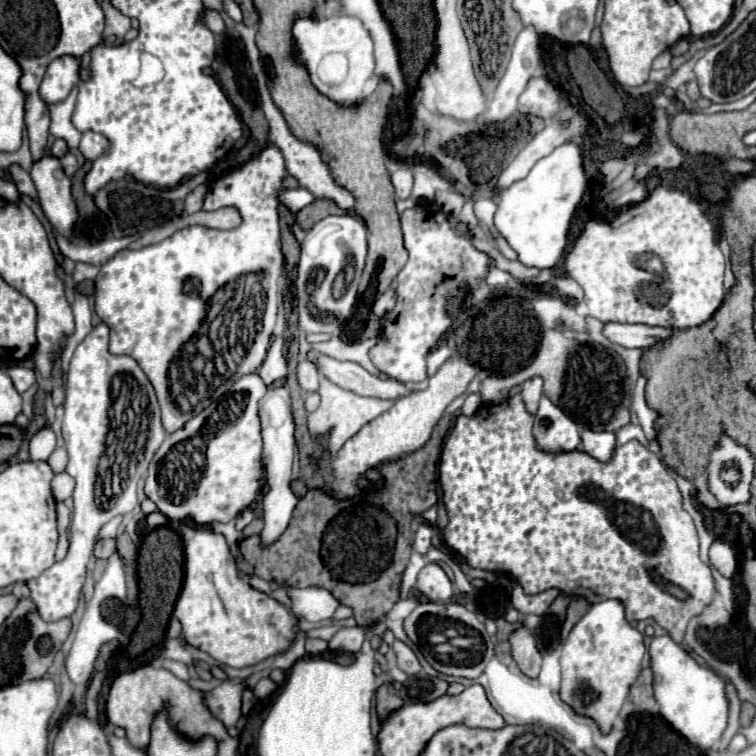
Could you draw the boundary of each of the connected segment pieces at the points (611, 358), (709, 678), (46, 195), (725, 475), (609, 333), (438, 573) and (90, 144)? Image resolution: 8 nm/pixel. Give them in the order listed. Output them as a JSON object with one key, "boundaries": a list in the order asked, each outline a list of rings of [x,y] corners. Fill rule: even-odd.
{"boundaries":[[[[556,328],[543,333],[536,350],[536,360],[512,376],[500,376],[500,388],[512,388],[532,376],[540,376],[544,380],[544,396],[548,396],[552,404],[560,406],[568,416],[572,416],[576,424],[590,430],[608,432],[616,432],[618,428],[626,426],[630,422],[630,392],[624,388],[624,360],[614,350],[570,340]]],[[[668,634],[666,636],[656,636],[650,642],[650,668],[654,674],[654,698],[659,706],[659,715],[666,718],[690,744],[702,748],[702,750],[710,750],[722,736],[722,732],[726,730],[726,722],[728,722],[728,698],[726,698],[726,684],[724,680],[710,668],[700,666],[680,644],[676,644]]],[[[46,154],[42,160],[34,162],[30,174],[38,190],[38,200],[42,204],[42,210],[50,220],[52,228],[60,236],[72,240],[78,222],[78,210],[70,192],[72,182],[64,174],[60,160],[54,158],[52,154]]],[[[730,464],[730,466],[724,466],[722,472],[720,472],[720,478],[726,482],[726,484],[732,484],[736,486],[740,482],[740,470],[736,464]]],[[[606,322],[604,336],[624,348],[650,348],[656,340],[668,338],[672,334],[670,328],[646,326],[646,324],[620,324],[620,322]]],[[[428,564],[420,570],[416,588],[432,602],[448,602],[454,594],[452,582],[438,564]]],[[[84,132],[80,140],[80,152],[84,154],[86,160],[96,160],[100,158],[108,148],[108,140],[98,134],[98,132]]]]}

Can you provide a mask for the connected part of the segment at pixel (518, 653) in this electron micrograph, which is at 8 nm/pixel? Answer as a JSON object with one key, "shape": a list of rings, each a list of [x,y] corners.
{"shape":[[[520,626],[510,634],[510,654],[514,658],[514,662],[518,664],[518,668],[530,676],[536,678],[540,672],[540,664],[542,664],[542,656],[536,648],[534,642],[534,634],[528,626]]]}

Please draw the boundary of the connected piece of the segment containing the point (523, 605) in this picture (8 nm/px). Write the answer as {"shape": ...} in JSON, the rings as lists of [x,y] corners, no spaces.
{"shape":[[[514,586],[512,590],[512,606],[522,612],[522,614],[536,614],[536,616],[542,616],[548,606],[556,600],[556,596],[560,594],[560,590],[546,590],[546,592],[540,592],[540,594],[534,594],[534,596],[528,596],[524,594],[522,586]]]}

